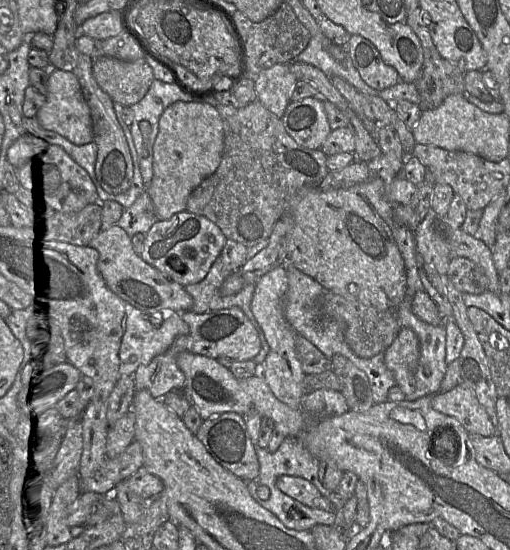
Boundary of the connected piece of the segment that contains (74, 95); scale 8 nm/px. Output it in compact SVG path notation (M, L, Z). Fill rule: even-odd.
M58 70L52 76L42 117L51 130L74 145L86 145L94 140L89 106L83 96L79 80L71 72Z

